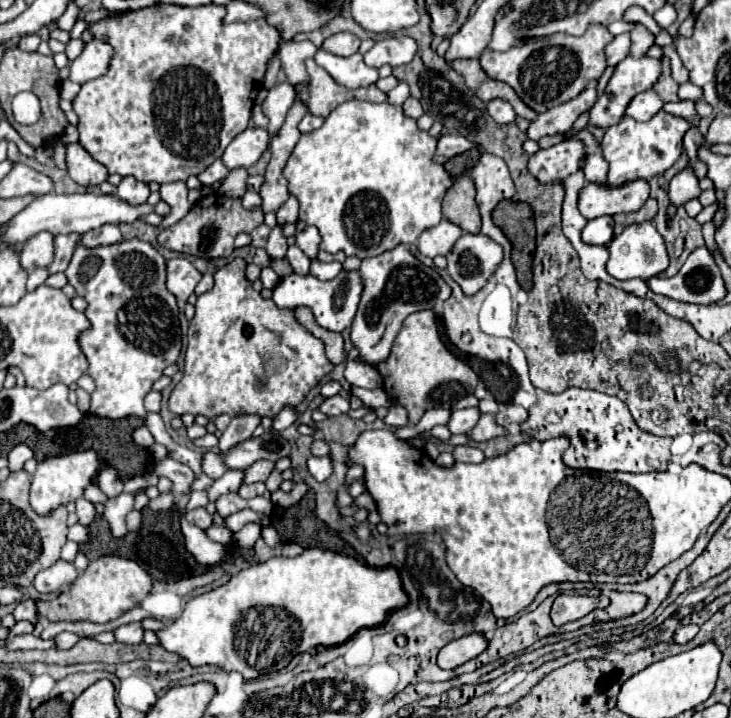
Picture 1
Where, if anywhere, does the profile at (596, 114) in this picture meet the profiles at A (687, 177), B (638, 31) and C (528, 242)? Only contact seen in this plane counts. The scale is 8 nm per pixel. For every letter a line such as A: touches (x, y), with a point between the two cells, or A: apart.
A: apart
B: touches (636, 57)
C: apart

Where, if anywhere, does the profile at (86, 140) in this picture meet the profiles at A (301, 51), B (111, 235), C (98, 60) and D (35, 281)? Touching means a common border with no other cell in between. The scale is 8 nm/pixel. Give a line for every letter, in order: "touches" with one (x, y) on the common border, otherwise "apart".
A: touches (277, 45)
B: apart
C: touches (108, 62)
D: apart

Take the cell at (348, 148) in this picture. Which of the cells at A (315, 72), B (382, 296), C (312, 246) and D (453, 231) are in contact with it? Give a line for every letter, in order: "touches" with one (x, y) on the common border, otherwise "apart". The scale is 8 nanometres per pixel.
A: touches (354, 99)
B: touches (387, 251)
C: touches (316, 229)
D: touches (425, 229)

